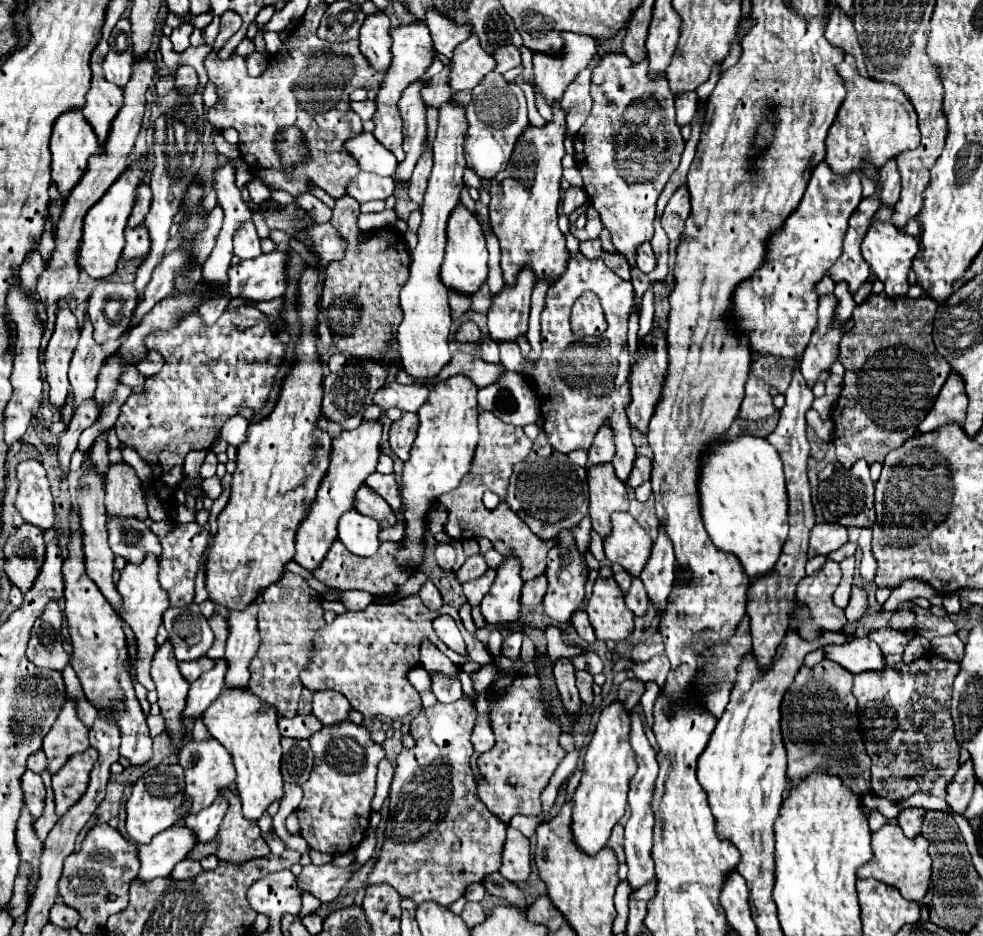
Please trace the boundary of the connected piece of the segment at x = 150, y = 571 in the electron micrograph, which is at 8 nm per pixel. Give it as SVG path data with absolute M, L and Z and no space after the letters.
M147 555L147 559L143 559L143 563L139 563L139 565L127 563L125 569L121 571L121 579L117 583L117 589L123 597L123 607L119 609L119 615L125 619L125 623L133 629L133 633L137 637L137 661L135 661L137 679L147 691L155 689L153 679L149 675L149 667L151 667L151 659L157 651L157 645L155 645L157 629L163 621L163 613L169 609L167 593L163 593L163 587L159 587L159 579L157 579L157 567L159 565L157 563L159 561L155 555Z

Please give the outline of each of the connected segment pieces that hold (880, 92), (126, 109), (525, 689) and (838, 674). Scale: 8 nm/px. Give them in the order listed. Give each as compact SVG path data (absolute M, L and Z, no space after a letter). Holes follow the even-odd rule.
M847 55L843 63L837 65L839 75L845 79L847 97L839 107L839 115L831 131L827 133L827 155L825 163L837 173L847 175L849 171L859 171L863 161L873 163L875 167L883 167L891 157L907 149L915 149L919 145L919 129L917 129L917 115L911 107L903 89L893 83L883 83L871 77L861 77L855 65L855 57ZM883 157L883 159L879 159Z
M143 59L143 61L133 65L133 75L131 75L129 83L123 89L125 91L125 103L119 109L117 117L113 119L111 131L107 135L107 141L101 145L101 153L97 153L97 155L93 155L89 159L89 165L87 165L87 171L83 173L83 179L79 179L79 183L75 185L75 191L71 191L71 195L63 203L61 217L59 217L59 221L55 225L55 249L53 249L53 255L47 261L43 273L37 279L37 295L39 295L39 301L45 307L57 305L77 285L77 279L79 279L77 249L79 249L79 241L81 241L83 217L89 211L89 207L95 205L105 195L105 191L111 187L111 183L127 169L127 163L131 161L129 155L131 155L131 149L133 149L135 139L137 139L139 129L141 129L141 119L143 119L145 105L147 105L145 93L147 93L151 81L153 81L153 75L155 75L155 65L149 59Z
M515 675L503 693L491 691L489 703L495 745L477 759L481 773L477 781L477 793L481 793L479 799L505 823L517 813L539 815L541 791L547 787L557 765L567 755L567 751L559 745L561 723L553 713L553 703L545 701L541 679L537 675ZM549 731L555 733L553 739L547 737Z
M829 659L815 667L801 667L781 707L781 731L787 749L787 777L799 779L817 769L839 775L847 787L861 795L869 793L869 757L859 733L857 699L851 693L853 675Z

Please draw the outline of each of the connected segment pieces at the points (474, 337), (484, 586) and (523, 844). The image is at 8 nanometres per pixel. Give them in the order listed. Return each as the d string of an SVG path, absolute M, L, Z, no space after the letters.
M465 321L459 325L457 333L455 333L455 341L461 341L461 343L469 343L469 341L481 341L481 329L477 323L473 321Z
M487 569L479 579L473 579L471 583L463 583L463 593L471 605L479 605L481 599L491 589L491 583L495 579L495 569Z
M507 827L507 841L503 847L503 865L499 873L511 883L521 883L531 873L531 843L517 829Z

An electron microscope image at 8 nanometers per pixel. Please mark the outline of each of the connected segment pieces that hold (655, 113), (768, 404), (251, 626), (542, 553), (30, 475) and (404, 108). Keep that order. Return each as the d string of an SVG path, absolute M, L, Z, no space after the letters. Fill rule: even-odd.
M607 53L599 59L593 69L591 95L591 113L575 135L575 163L583 175L583 189L587 191L591 205L599 211L603 225L609 229L615 249L627 257L629 265L633 265L635 249L653 237L655 203L671 173L679 167L679 159L685 149L681 129L675 123L675 97L667 87L665 75L649 77L647 59L633 65L633 61L621 53Z
M749 377L745 385L745 401L741 403L739 417L749 419L749 421L759 421L763 417L769 417L775 411L769 389L771 385L763 383L757 377Z
M259 597L249 603L243 611L233 611L227 615L229 639L225 649L225 659L229 663L227 687L247 687L249 681L249 661L259 649L259 629L257 629L257 611Z
M483 411L479 415L479 433L481 433L481 443L475 449L473 471L465 479L461 479L461 483L455 491L449 491L447 495L439 497L439 501L447 507L447 515L449 515L449 519L445 523L445 533L457 541L487 537L501 555L509 555L511 551L515 551L519 555L521 567L523 567L521 577L525 581L535 579L535 577L543 575L543 571L547 567L547 563L545 563L547 551L557 543L557 539L543 541L537 535L531 535L531 529L527 527L527 523L523 523L505 503L513 465L527 457L533 443L523 433L521 427L511 427L509 423L501 423L501 419L495 419L495 415L491 415L487 411ZM485 491L493 491L501 499L495 509L487 509L483 505Z
M27 459L17 467L19 491L15 499L15 507L21 517L41 529L53 527L53 497L49 491L49 479L43 465L37 459Z
M415 81L413 85L409 85L399 101L399 111L403 117L403 151L405 151L405 159L399 163L397 175L395 179L407 181L411 177L411 171L419 159L419 155L423 155L423 143L427 141L427 123L425 123L425 103L421 99L421 89L423 89L423 81Z

